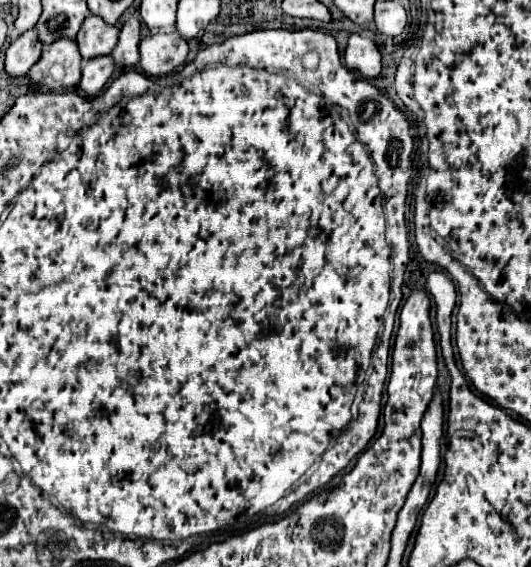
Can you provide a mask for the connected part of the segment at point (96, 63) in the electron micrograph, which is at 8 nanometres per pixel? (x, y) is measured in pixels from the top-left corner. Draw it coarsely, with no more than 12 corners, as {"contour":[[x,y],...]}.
{"contour":[[110,57],[82,65],[80,89],[96,97],[114,73]]}

